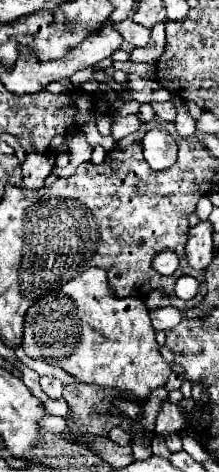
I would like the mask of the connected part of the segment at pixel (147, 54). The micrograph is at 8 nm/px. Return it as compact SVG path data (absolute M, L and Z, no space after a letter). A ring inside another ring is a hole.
M164 22L156 24L152 28L152 36L150 36L150 42L146 46L132 50L130 60L132 62L148 62L148 64L154 64L160 58L162 52L164 52Z

